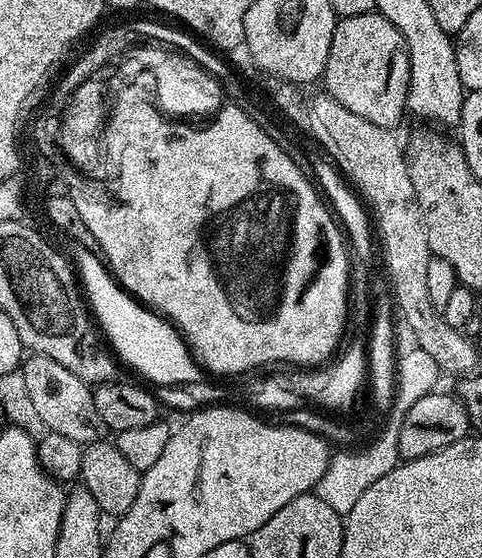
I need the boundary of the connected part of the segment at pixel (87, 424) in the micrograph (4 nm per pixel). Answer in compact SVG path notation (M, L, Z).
M31 353L20 367L21 374L26 398L49 433L68 436L71 444L96 442L103 437L104 427L100 412L96 412L93 389L72 376L72 372L64 368L64 364L56 364L56 360L43 354Z

